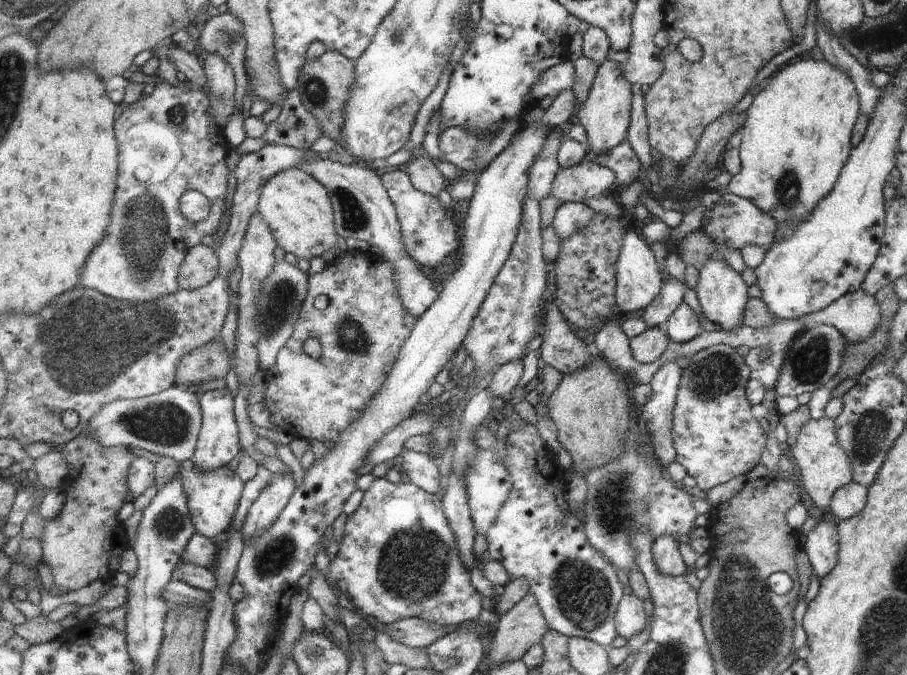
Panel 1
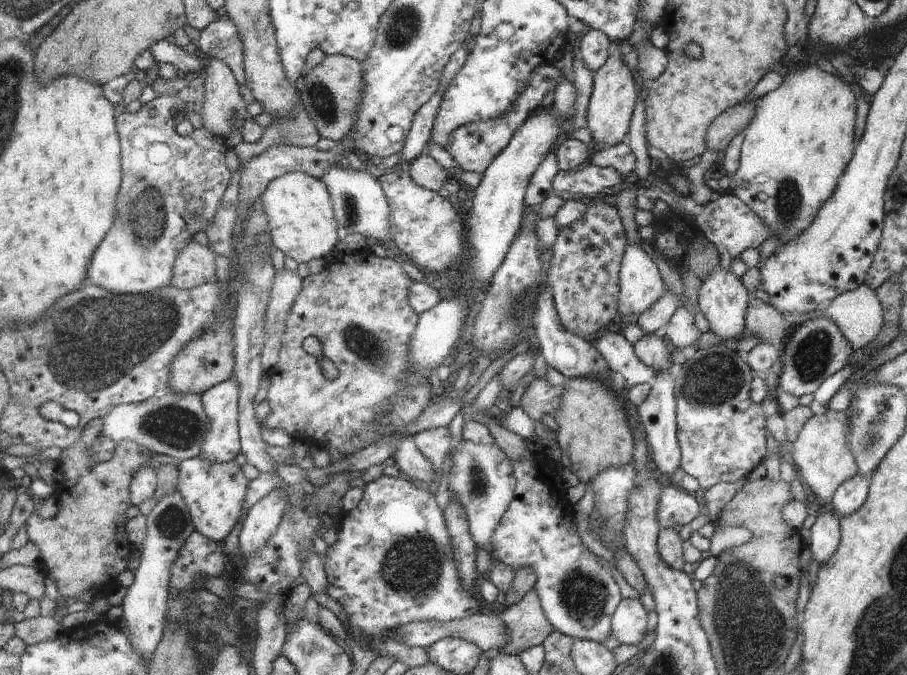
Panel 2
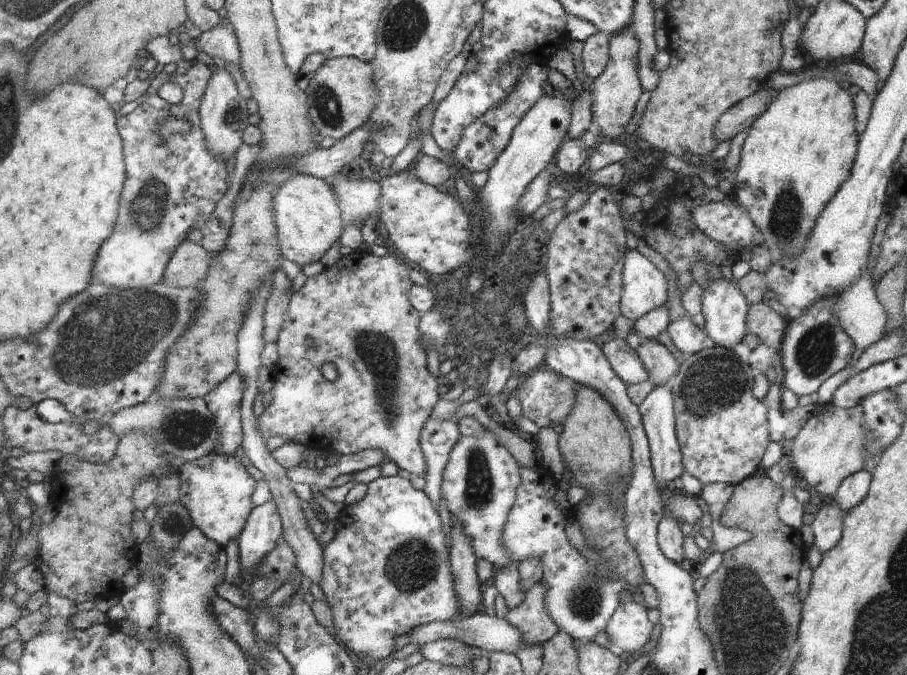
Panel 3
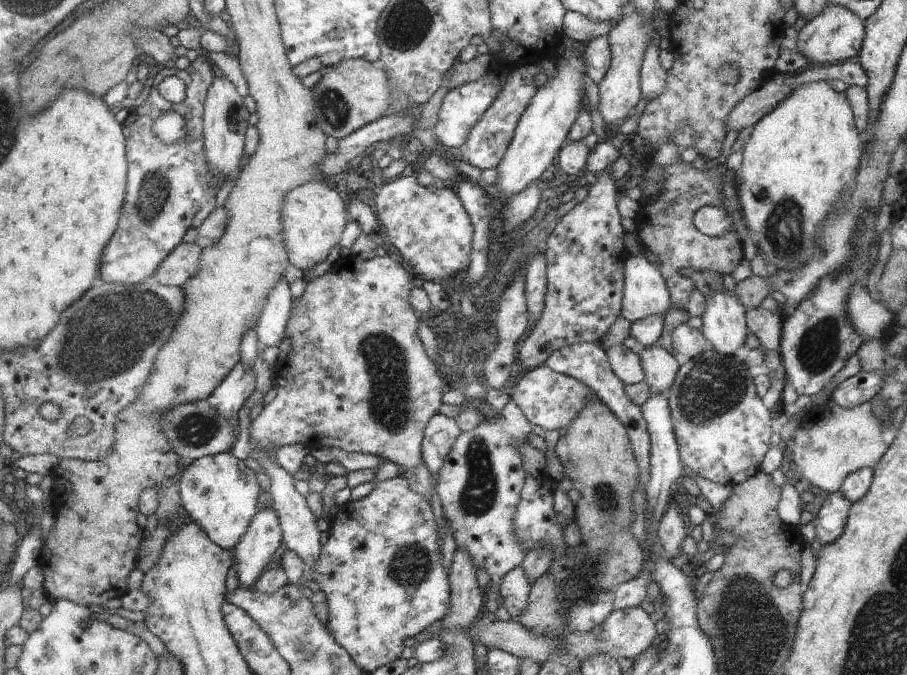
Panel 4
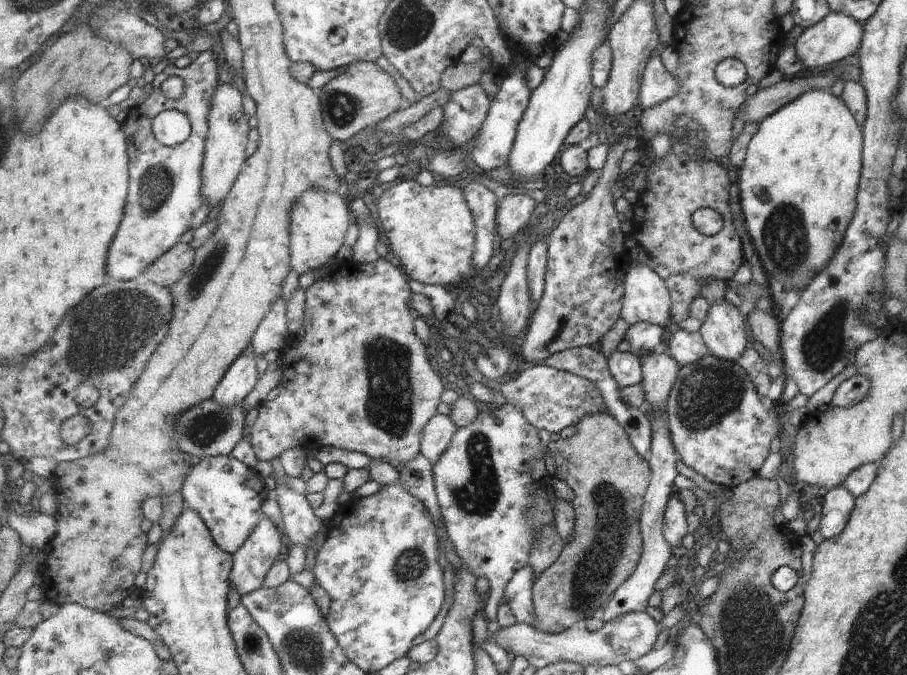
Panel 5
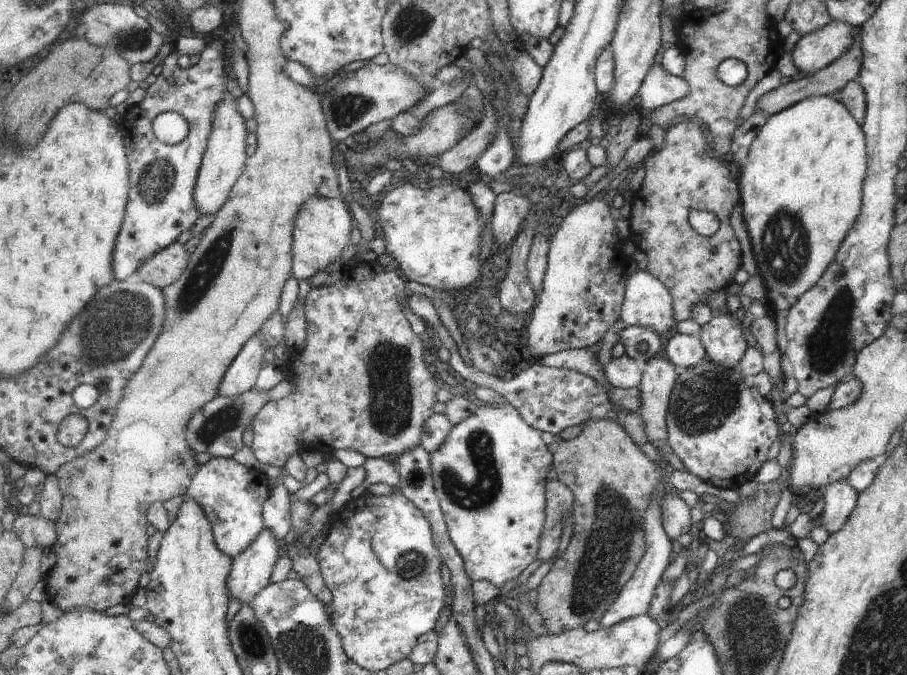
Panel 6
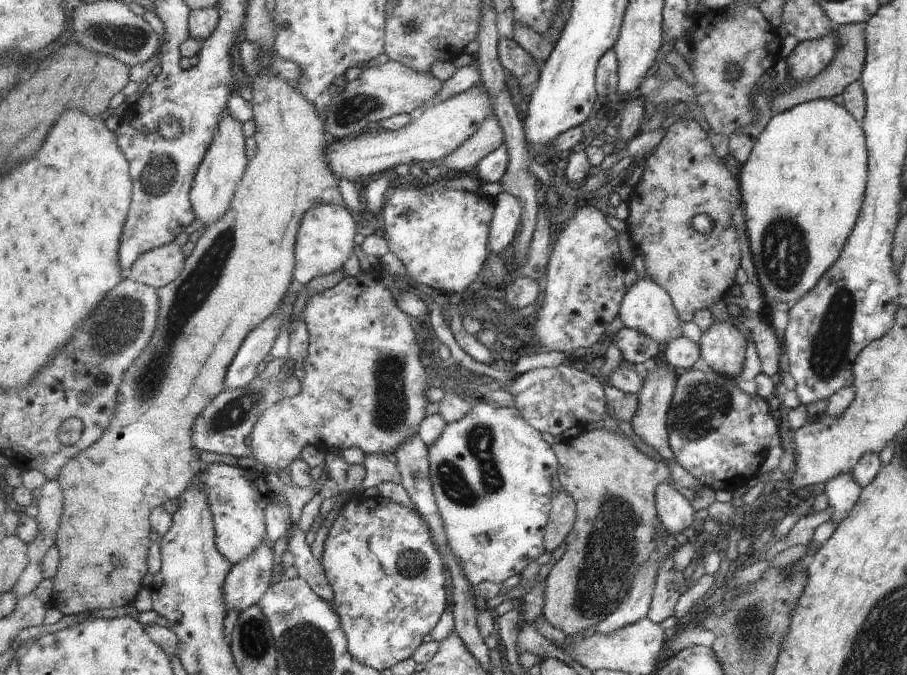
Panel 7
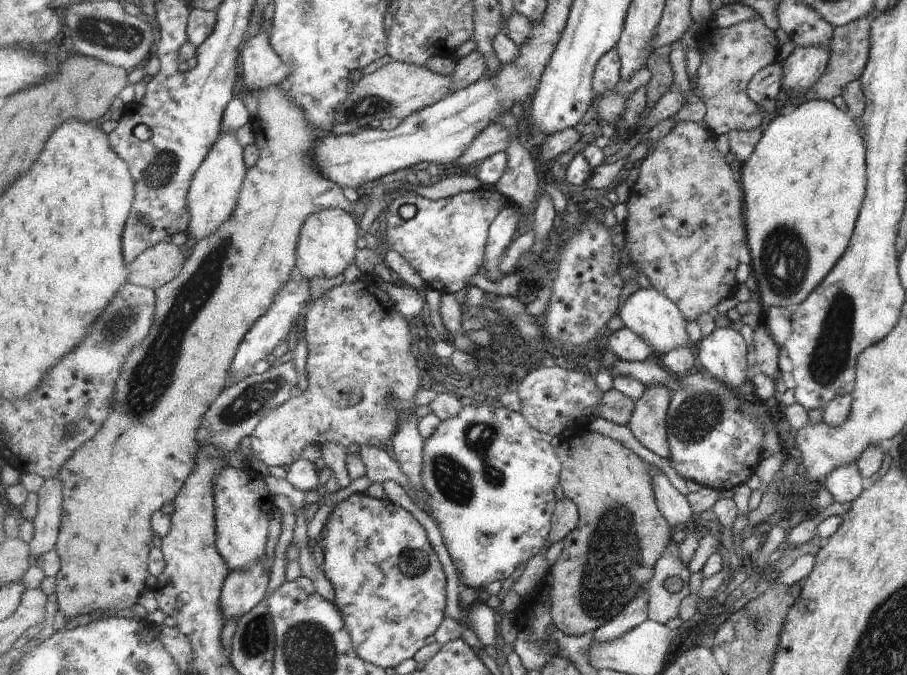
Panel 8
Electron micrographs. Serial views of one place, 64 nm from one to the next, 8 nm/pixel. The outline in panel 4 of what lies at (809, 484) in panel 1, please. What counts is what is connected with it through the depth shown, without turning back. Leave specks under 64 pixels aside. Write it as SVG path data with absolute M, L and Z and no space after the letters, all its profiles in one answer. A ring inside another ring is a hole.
M829 399L821 408L817 408L819 413L813 414L811 410L811 420L803 422L801 428L797 427L794 432L793 448L791 448L791 460L797 470L797 478L805 479L809 484L824 490L826 493L839 491L843 479L852 472L863 467L871 470L877 461L883 456L888 445L883 441L882 422L874 415L872 404L869 401L862 402L857 406L844 409L834 405Z

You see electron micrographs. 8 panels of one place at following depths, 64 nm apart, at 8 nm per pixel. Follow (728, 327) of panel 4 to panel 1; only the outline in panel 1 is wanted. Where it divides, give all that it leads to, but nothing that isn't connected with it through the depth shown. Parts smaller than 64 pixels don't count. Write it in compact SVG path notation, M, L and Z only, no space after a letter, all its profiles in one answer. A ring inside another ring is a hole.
M719 255L707 258L707 262L699 270L699 284L695 292L701 312L706 319L717 324L720 330L729 331L741 325L741 316L747 303L747 288L739 276Z

